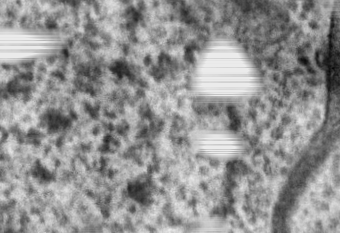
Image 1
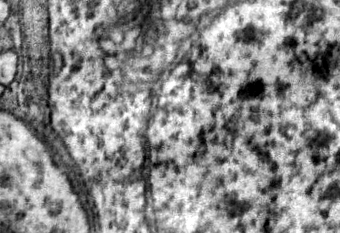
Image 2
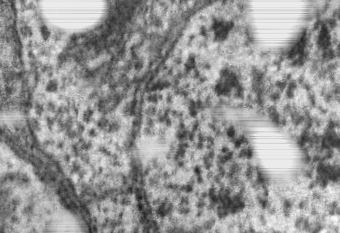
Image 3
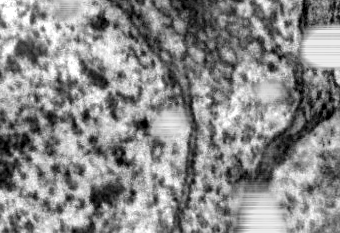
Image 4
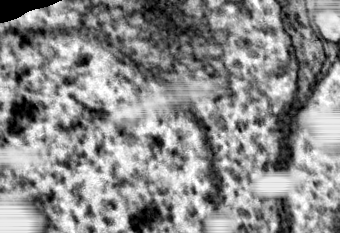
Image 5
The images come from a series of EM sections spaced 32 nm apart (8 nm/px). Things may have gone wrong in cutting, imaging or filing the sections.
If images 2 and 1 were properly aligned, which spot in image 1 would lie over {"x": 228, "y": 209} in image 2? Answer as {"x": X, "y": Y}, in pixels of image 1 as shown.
{"x": 144, "y": 194}

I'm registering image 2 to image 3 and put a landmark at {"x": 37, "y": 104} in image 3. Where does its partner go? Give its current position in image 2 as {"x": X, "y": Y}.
{"x": 60, "y": 84}

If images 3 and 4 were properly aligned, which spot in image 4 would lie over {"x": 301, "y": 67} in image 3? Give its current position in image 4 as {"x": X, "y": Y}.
{"x": 22, "y": 67}

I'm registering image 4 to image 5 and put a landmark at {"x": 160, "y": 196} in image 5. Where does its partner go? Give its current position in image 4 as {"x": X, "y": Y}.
{"x": 128, "y": 178}

